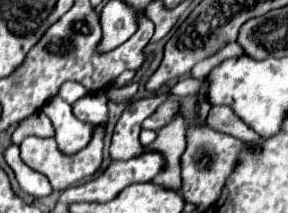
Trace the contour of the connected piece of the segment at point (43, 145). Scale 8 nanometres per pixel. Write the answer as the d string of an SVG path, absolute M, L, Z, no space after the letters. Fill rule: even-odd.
M96 126L92 142L84 150L80 150L80 152L76 152L72 156L66 156L66 154L62 154L56 148L56 140L52 140L52 138L44 140L44 138L38 138L38 136L26 136L22 140L22 144L20 144L20 158L32 170L44 174L48 178L52 190L60 190L62 192L62 190L70 188L72 184L78 184L78 182L82 182L82 180L86 180L86 178L96 174L96 170L102 164L102 140L104 140L104 128Z

